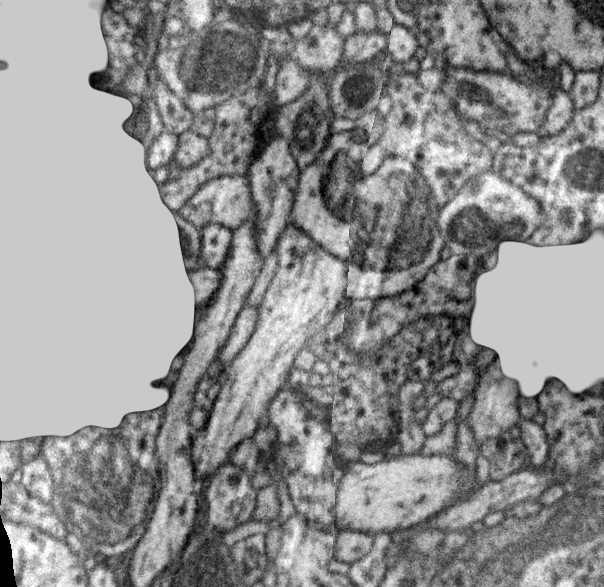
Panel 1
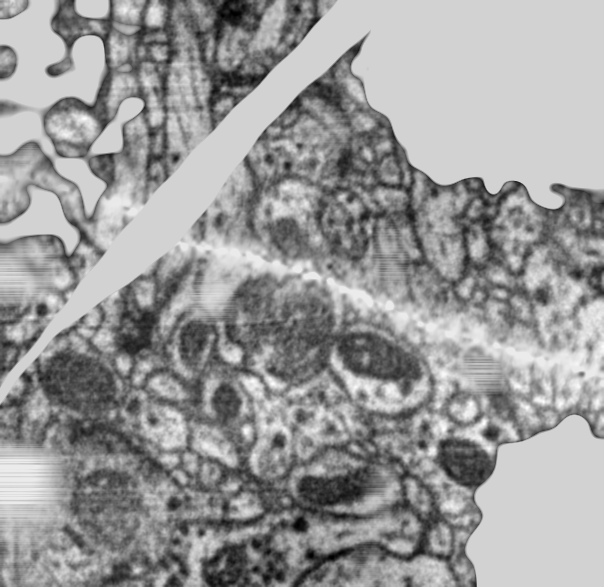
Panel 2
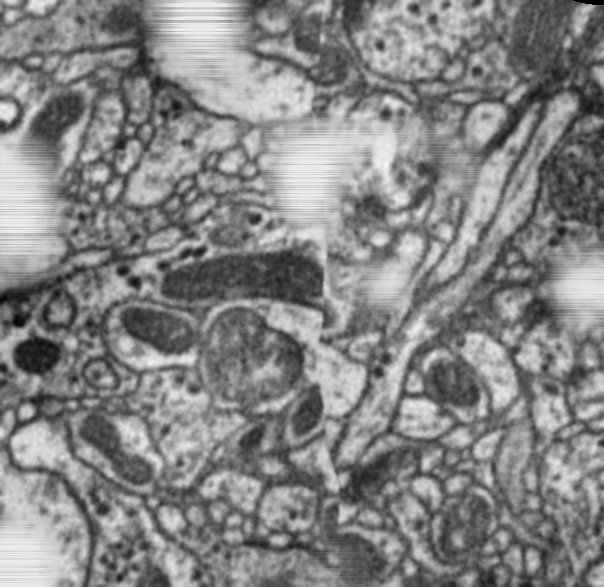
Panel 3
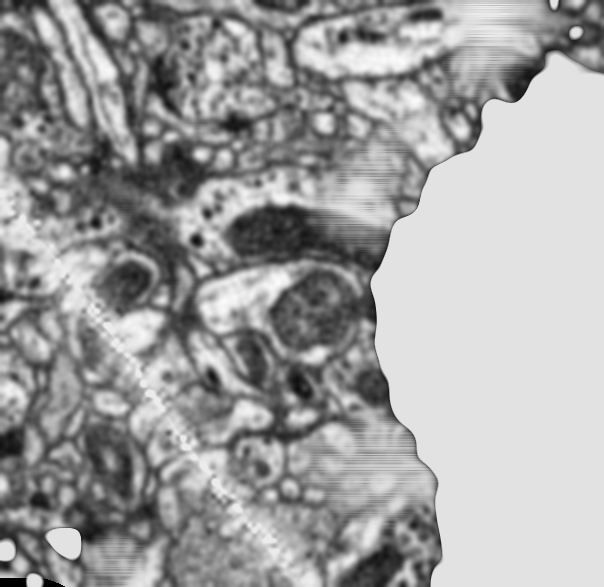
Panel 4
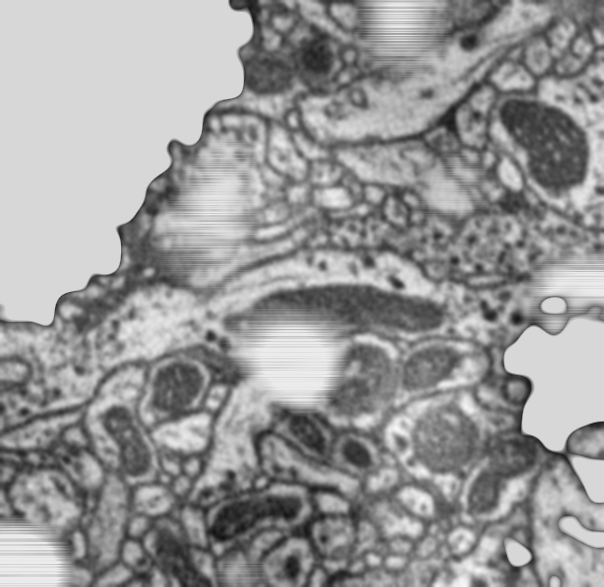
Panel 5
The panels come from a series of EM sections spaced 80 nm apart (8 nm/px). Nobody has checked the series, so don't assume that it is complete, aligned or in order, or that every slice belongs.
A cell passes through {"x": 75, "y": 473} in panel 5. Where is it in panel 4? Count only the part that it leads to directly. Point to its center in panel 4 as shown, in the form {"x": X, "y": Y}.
{"x": 28, "y": 340}

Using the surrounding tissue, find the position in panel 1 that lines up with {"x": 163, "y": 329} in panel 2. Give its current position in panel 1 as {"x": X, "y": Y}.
{"x": 276, "y": 139}

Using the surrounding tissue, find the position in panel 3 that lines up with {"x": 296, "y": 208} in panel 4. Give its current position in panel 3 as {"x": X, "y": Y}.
{"x": 284, "y": 251}

